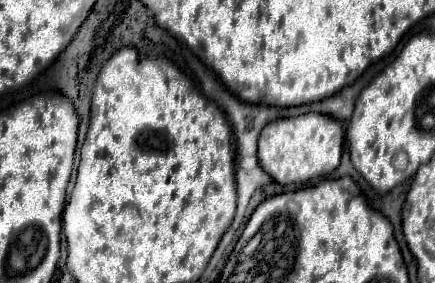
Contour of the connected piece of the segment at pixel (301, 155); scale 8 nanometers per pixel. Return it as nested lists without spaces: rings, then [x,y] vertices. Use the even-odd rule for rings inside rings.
[[[306,113],[268,123],[258,139],[258,161],[276,183],[306,183],[314,177],[332,173],[340,163],[342,147],[344,129],[340,121],[320,113]]]

